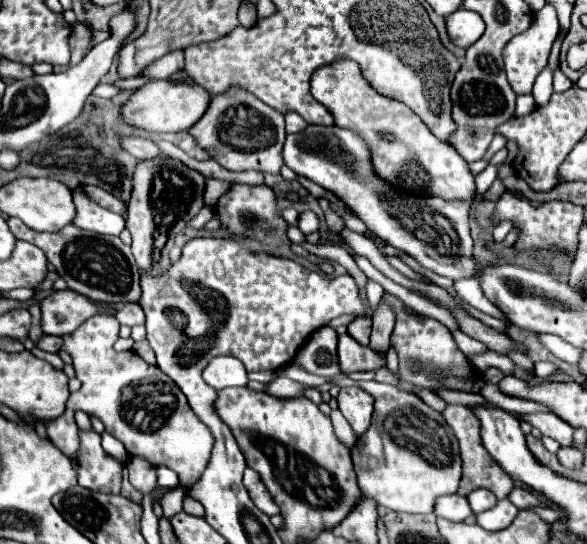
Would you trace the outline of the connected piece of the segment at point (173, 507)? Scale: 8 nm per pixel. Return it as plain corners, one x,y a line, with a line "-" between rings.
171,490
161,498
161,508
166,518
172,518
175,514
182,511
185,492
183,490

